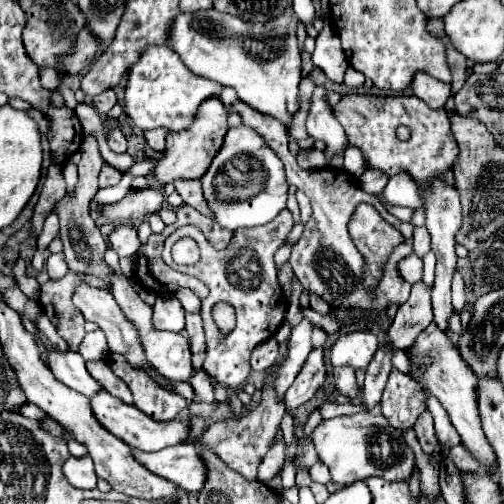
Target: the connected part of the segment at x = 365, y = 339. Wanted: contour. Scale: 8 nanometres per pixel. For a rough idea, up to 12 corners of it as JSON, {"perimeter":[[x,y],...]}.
{"perimeter":[[369,331],[339,335],[331,365],[365,369],[379,347]]}

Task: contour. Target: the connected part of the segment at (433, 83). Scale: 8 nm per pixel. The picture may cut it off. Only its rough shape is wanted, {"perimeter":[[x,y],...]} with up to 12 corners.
{"perimeter":[[419,73],[411,85],[413,95],[429,107],[443,107],[451,85]]}

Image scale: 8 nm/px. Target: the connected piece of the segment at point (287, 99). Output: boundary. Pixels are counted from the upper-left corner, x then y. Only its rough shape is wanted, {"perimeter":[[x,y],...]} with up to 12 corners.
{"perimeter":[[179,13],[167,45],[197,75],[289,125],[295,13]]}

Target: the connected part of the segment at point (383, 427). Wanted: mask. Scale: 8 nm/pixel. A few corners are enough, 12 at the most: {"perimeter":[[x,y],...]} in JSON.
{"perimeter":[[381,413],[311,433],[331,479],[409,479],[413,451]]}

